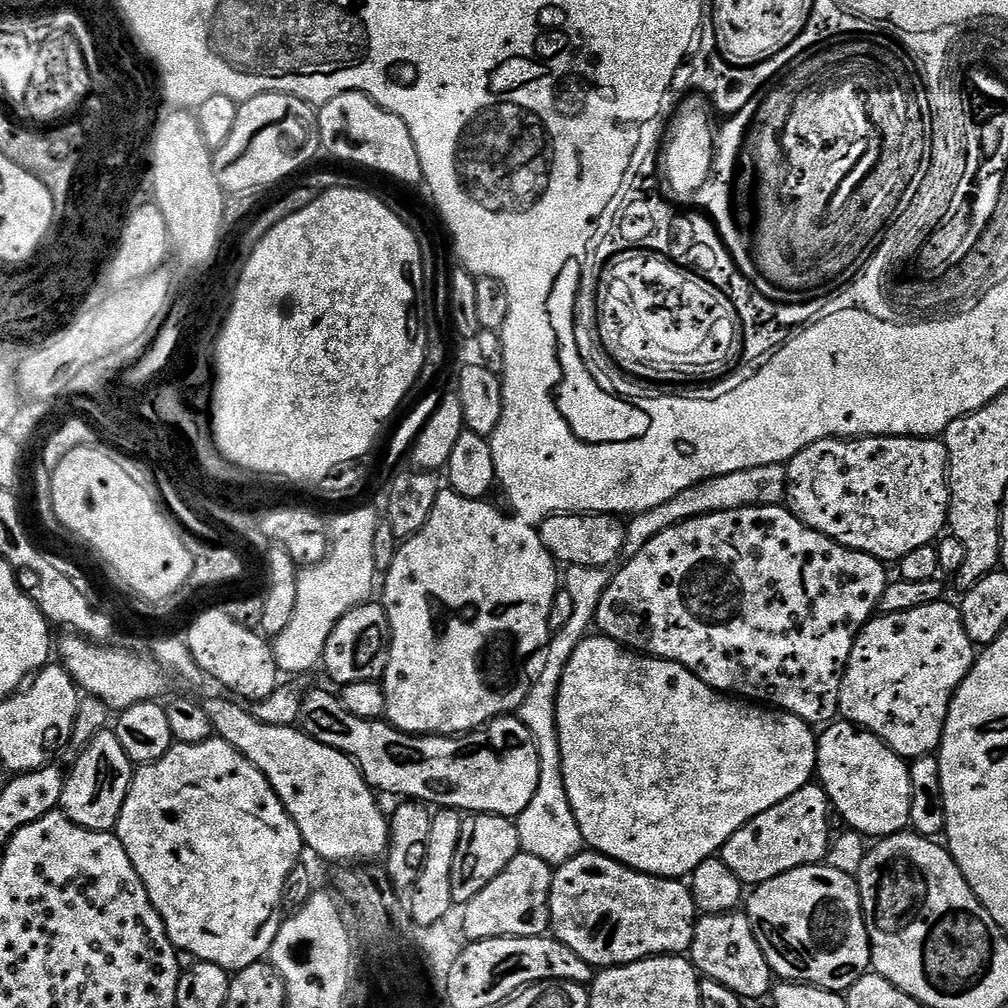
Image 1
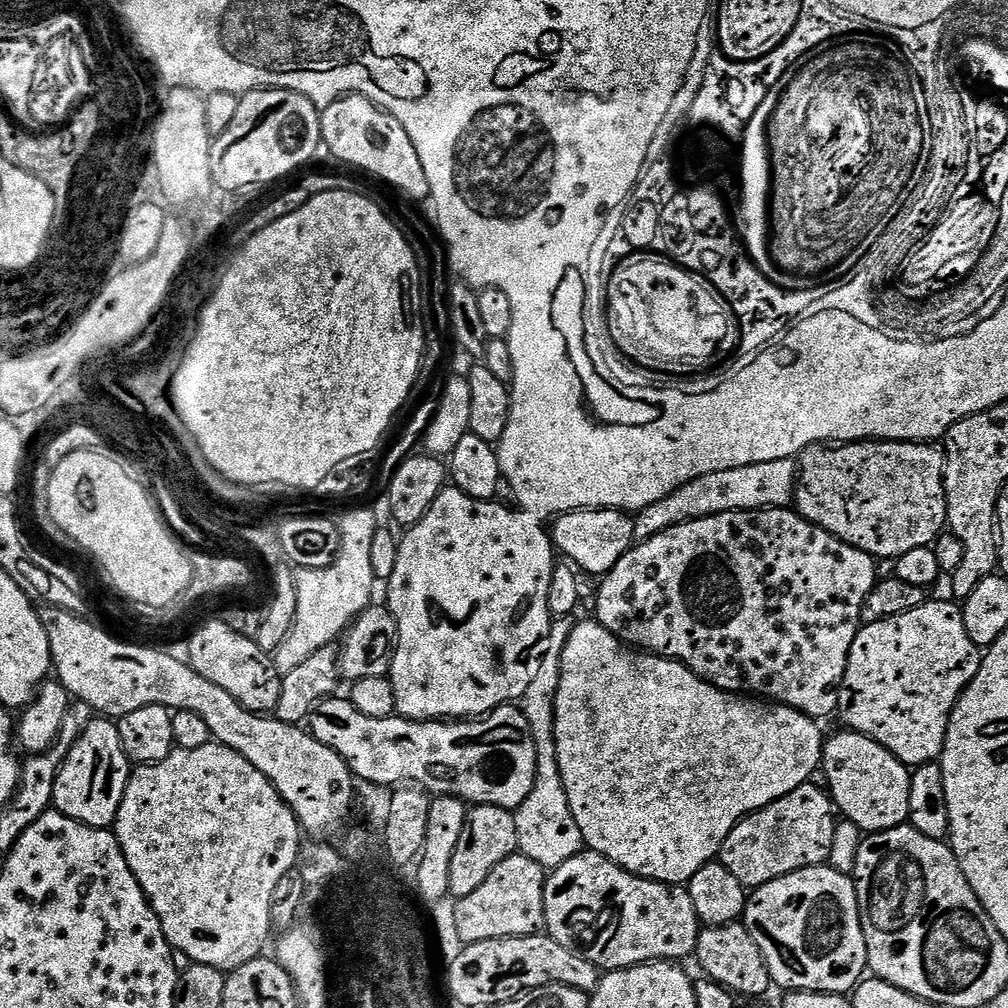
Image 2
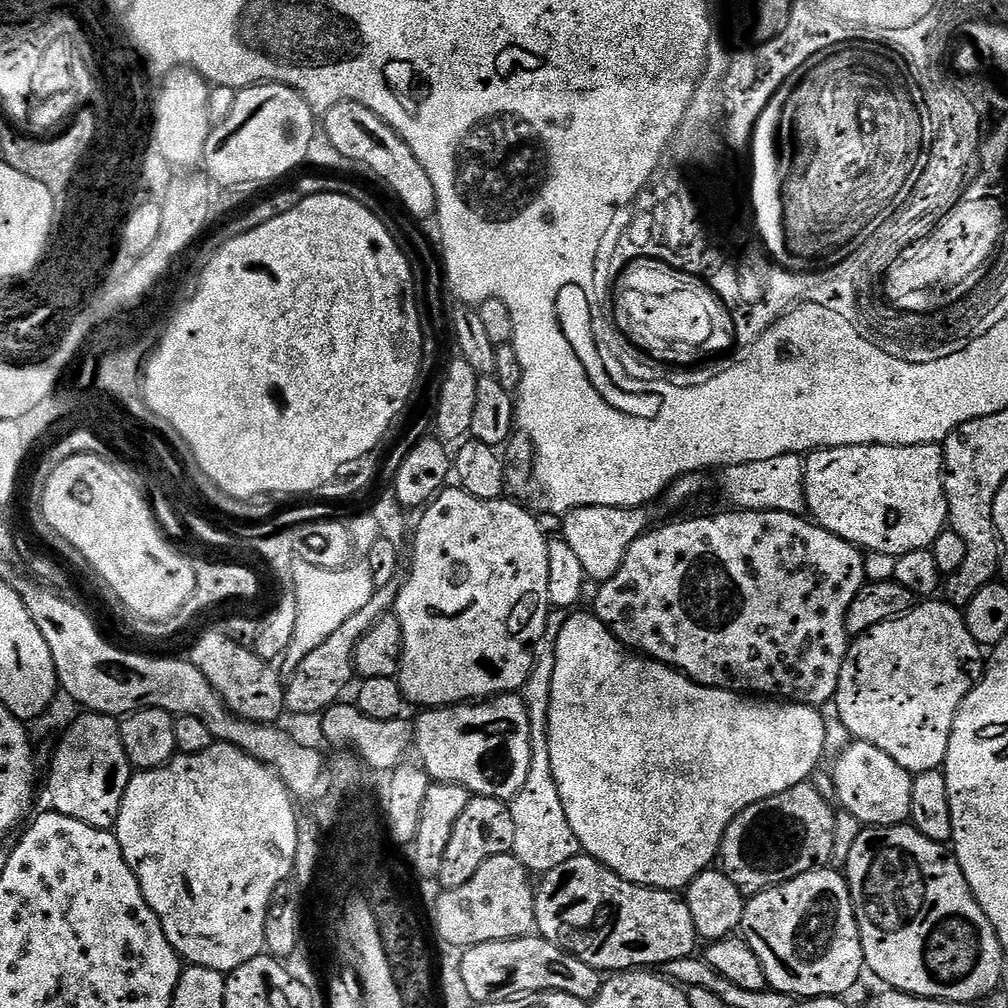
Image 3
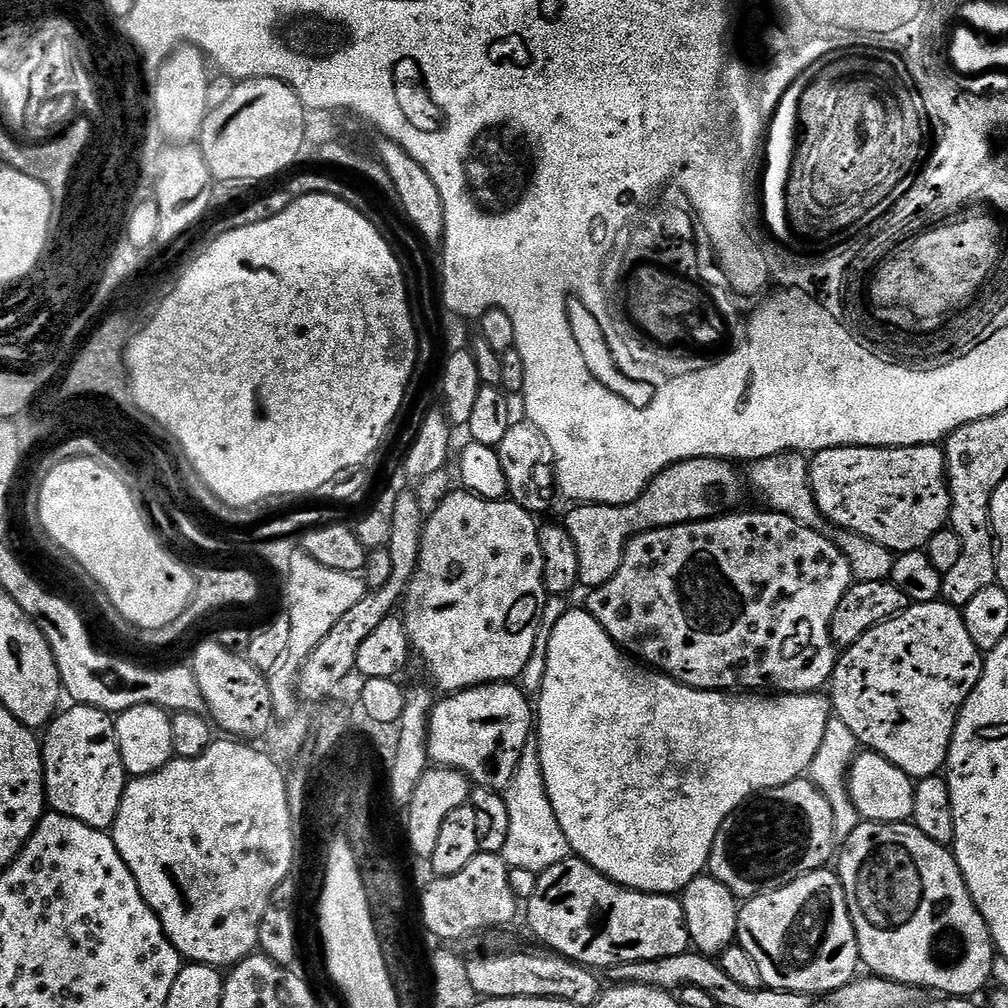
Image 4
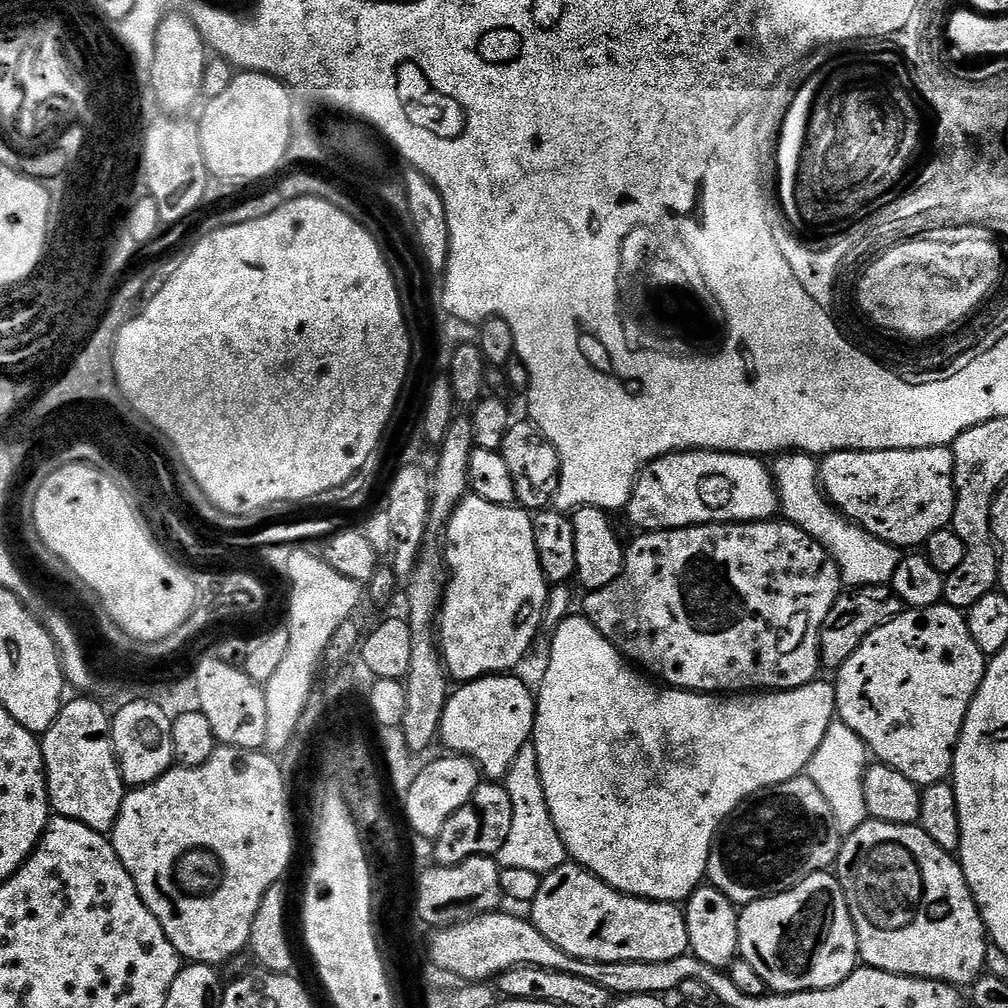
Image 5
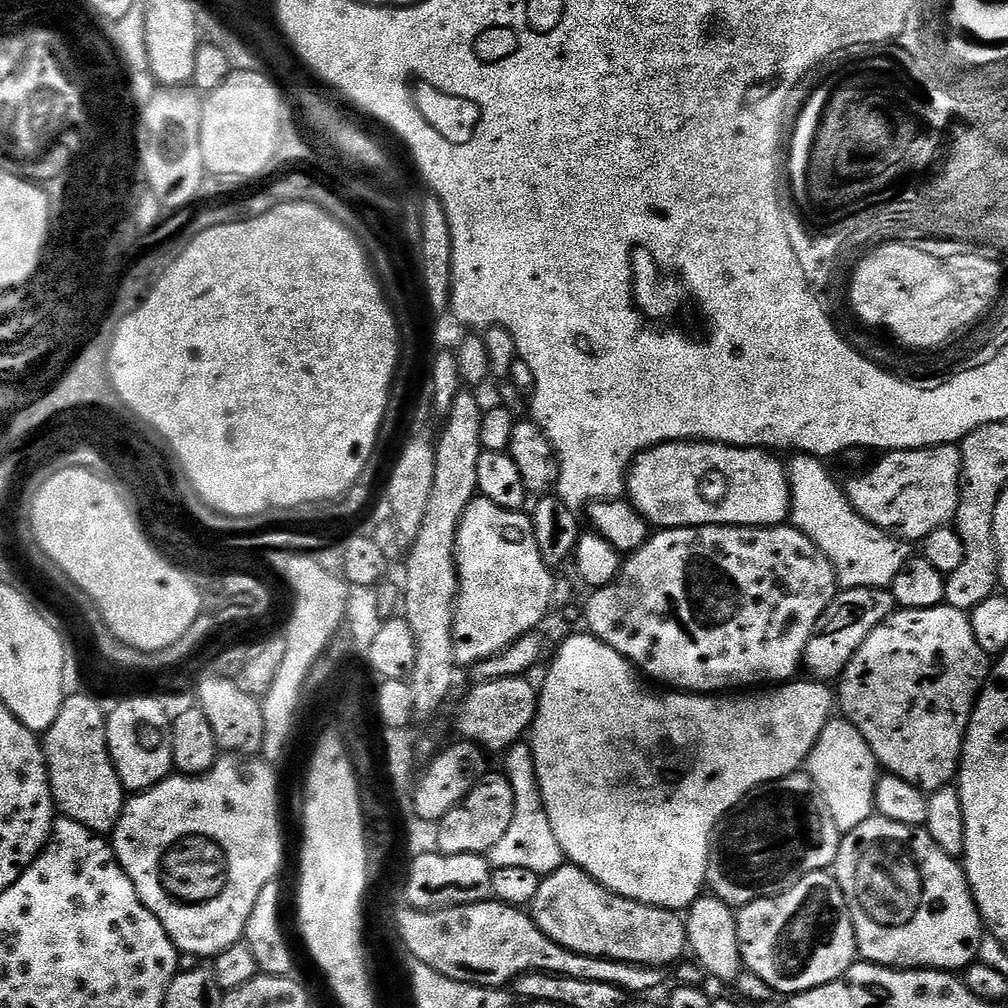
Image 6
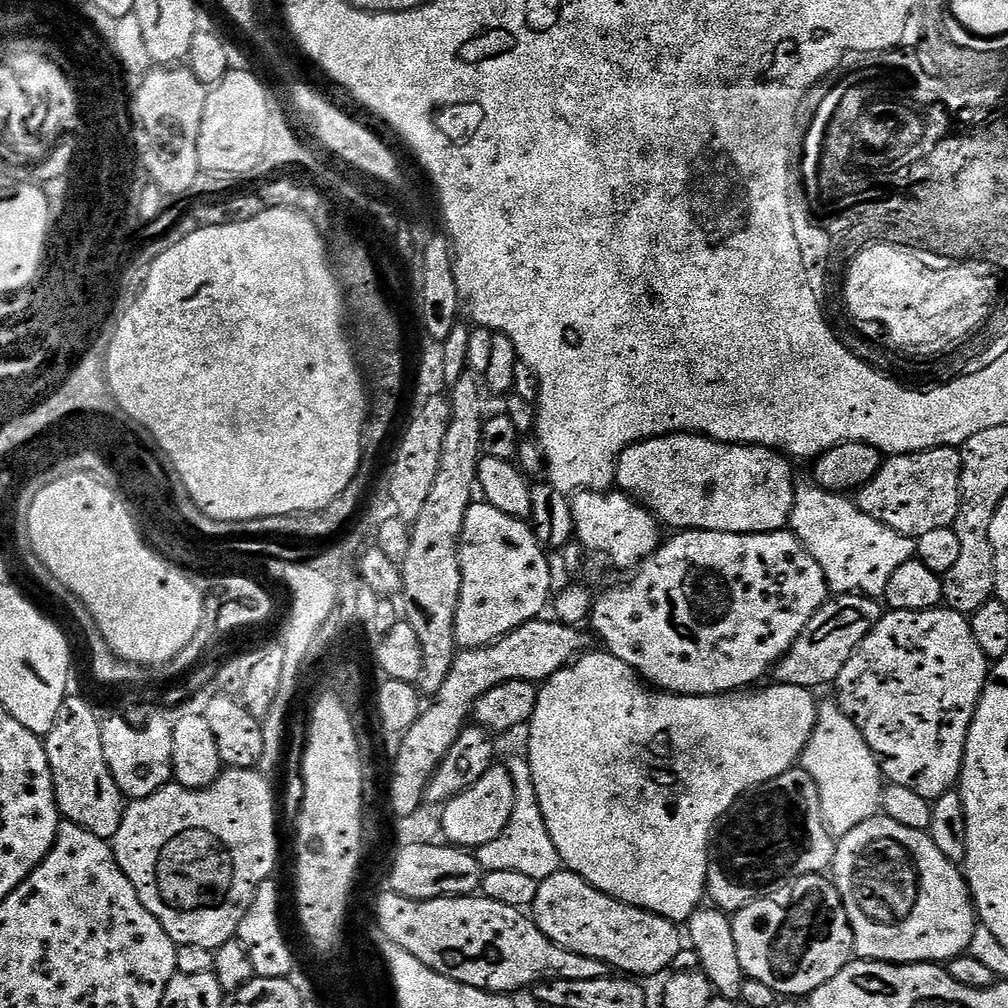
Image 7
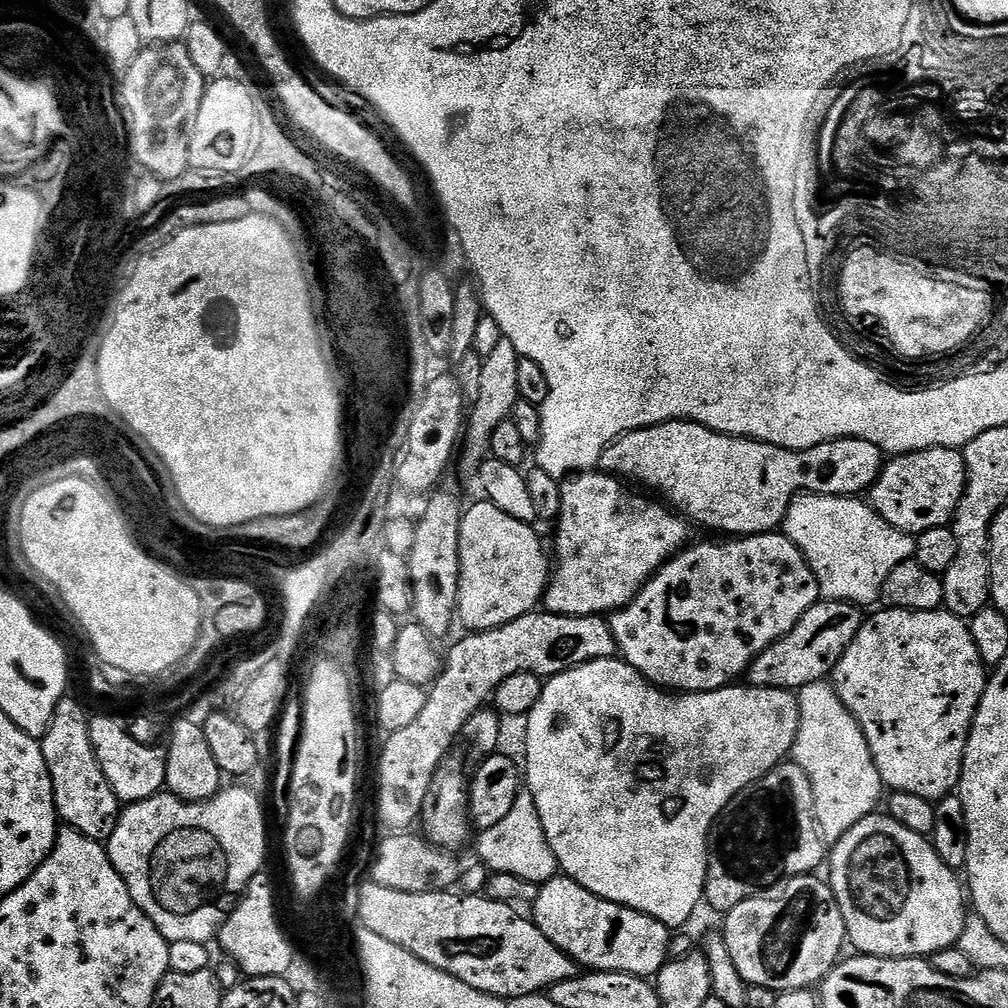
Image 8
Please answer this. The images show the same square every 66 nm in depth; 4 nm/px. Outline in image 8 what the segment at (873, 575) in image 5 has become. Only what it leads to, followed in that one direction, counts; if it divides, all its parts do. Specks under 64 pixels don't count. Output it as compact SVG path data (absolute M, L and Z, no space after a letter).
M811 494L796 496L788 507L788 513L782 525L782 532L783 535L788 537L790 542L794 542L794 546L798 546L798 550L804 555L804 560L810 566L810 570L814 570L814 578L818 578L820 595L823 599L837 600L838 602L846 602L847 604L855 604L857 606L865 606L864 604L879 605L881 603L882 586L886 586L886 578L890 578L890 574L894 574L894 570L898 570L898 566L902 566L902 562L913 559L916 554L916 536L913 533L903 532L894 526L890 526L890 522L886 522L886 518L879 516L872 509L871 504L863 499L851 496L814 496Z

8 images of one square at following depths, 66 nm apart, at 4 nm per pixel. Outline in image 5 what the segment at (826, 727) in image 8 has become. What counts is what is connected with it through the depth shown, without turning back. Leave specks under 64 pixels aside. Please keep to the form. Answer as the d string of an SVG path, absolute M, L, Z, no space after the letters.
M834 722L826 730L826 738L814 750L812 761L807 766L806 774L822 790L826 802L830 802L830 810L834 814L836 831L847 834L858 830L858 826L867 824L870 817L866 798L864 797L864 773L870 767L870 753L864 740L850 730L842 722Z

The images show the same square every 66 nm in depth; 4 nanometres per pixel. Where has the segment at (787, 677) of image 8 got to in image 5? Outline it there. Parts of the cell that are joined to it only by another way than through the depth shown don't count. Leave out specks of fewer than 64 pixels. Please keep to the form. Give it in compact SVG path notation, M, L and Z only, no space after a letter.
M875 584L869 588L853 588L845 591L834 602L830 614L826 614L826 622L822 622L820 627L820 639L818 647L820 649L820 658L825 669L839 670L862 646L862 642L879 624L885 624L893 616L900 615L905 611L905 604L902 598L889 585Z

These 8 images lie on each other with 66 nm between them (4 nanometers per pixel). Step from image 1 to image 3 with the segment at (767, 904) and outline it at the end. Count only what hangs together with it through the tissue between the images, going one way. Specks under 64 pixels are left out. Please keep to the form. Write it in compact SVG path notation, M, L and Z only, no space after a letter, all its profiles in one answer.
M828 866L816 868L774 888L767 888L745 903L739 931L750 950L758 954L758 962L762 962L762 970L768 979L768 988L773 992L784 992L793 998L844 998L859 982L860 971L865 971L860 931L848 881L839 871L831 871L836 870Z

